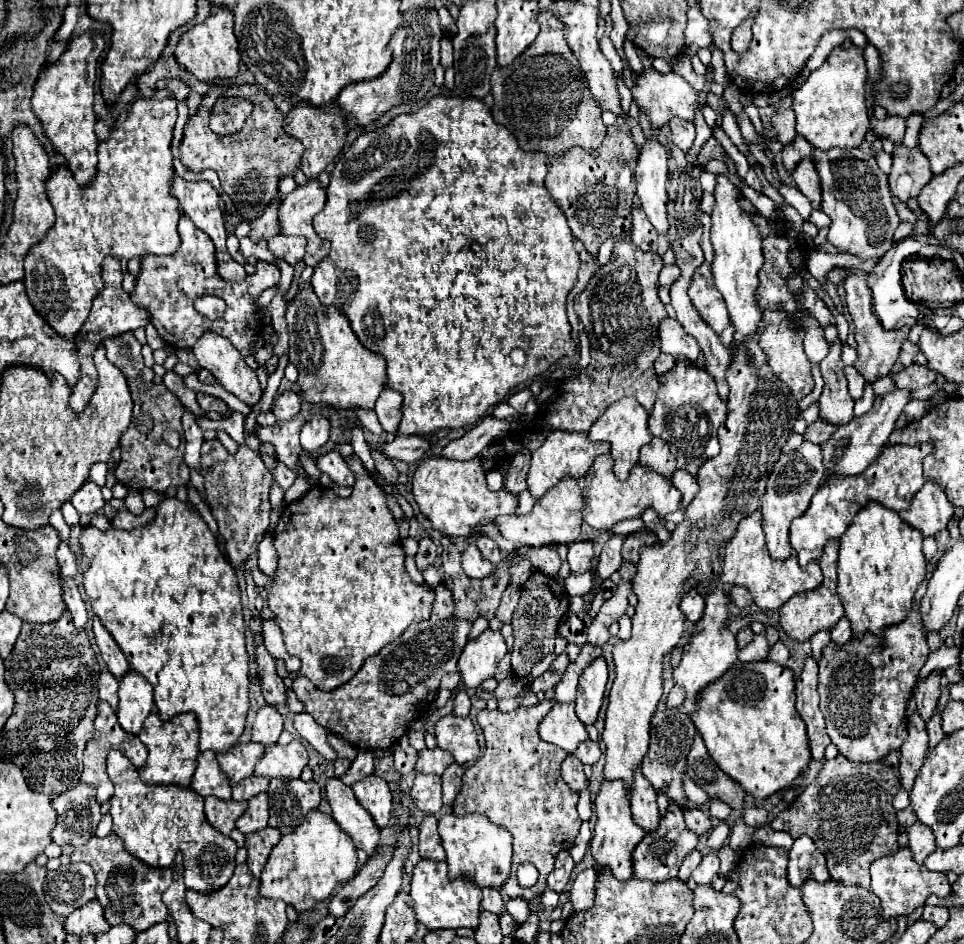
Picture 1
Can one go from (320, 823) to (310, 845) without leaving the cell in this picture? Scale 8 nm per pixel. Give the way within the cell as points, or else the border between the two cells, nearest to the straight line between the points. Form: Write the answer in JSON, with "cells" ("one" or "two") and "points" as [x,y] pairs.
{"cells":"one","points":[[314,834]]}

